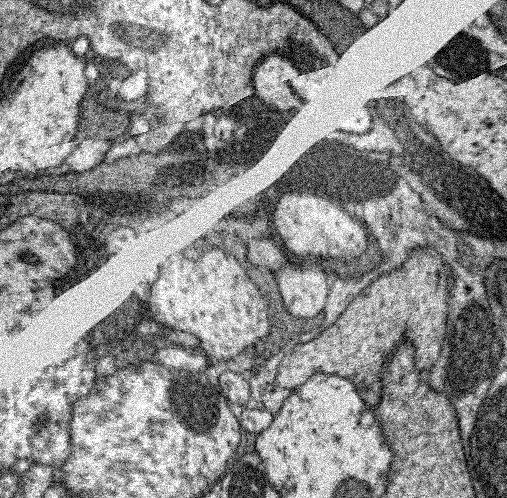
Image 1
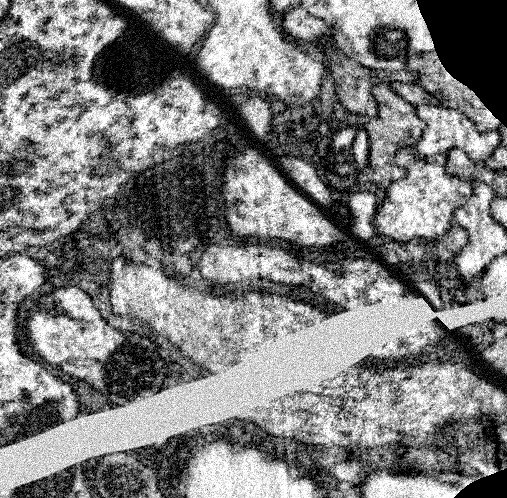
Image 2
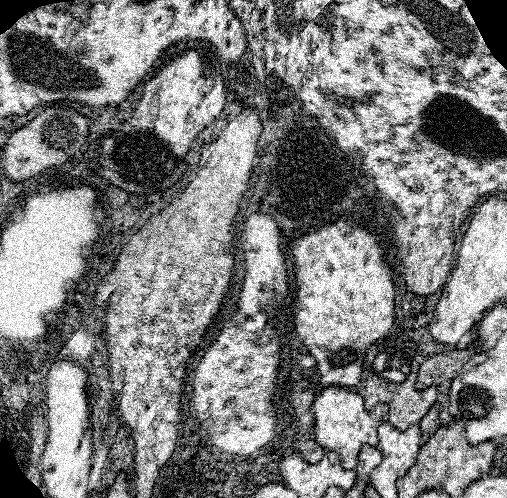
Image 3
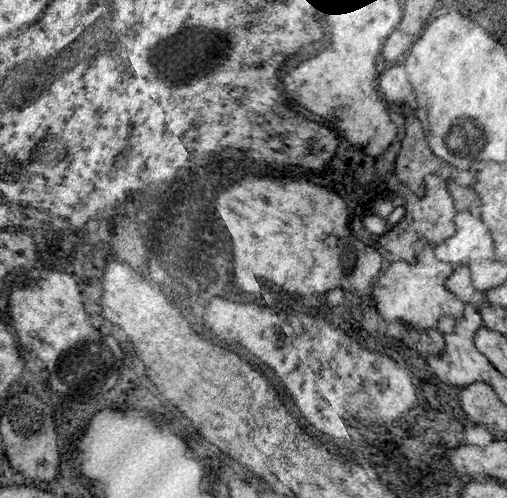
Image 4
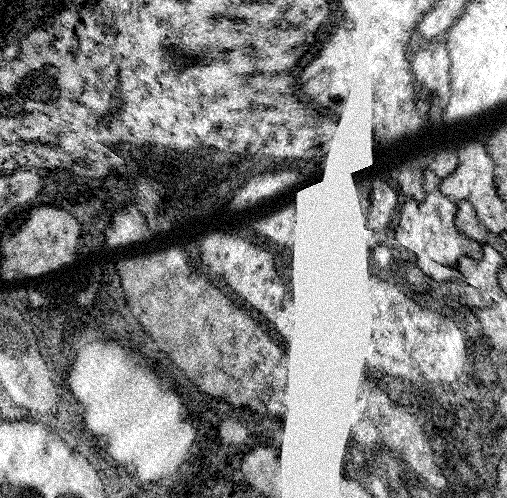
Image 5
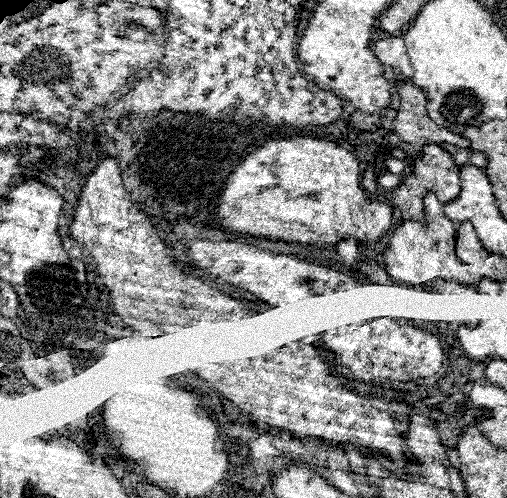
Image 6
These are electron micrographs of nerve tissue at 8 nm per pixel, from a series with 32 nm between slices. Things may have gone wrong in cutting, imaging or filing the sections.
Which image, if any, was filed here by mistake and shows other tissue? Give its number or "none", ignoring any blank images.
1

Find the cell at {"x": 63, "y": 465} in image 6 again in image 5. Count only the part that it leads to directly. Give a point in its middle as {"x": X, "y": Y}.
{"x": 31, "y": 483}

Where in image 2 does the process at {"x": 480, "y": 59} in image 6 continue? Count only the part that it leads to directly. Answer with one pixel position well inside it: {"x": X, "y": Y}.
{"x": 374, "y": 2}

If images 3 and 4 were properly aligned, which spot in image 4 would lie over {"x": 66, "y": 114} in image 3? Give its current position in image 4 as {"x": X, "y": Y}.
{"x": 16, "y": 408}

